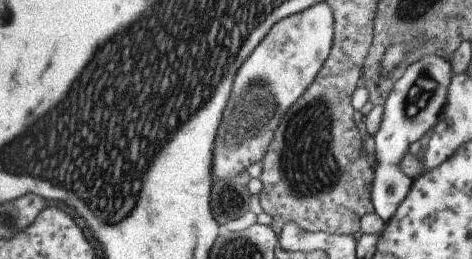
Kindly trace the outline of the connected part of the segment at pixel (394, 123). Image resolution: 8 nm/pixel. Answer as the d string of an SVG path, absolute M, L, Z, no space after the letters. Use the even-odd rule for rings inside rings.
M427 55L419 61L409 63L401 77L389 89L390 92L382 105L381 121L371 137L374 144L374 165L370 181L370 202L373 212L384 223L405 199L413 180L403 174L399 161L407 153L407 147L435 125L452 75L449 61L437 55Z

